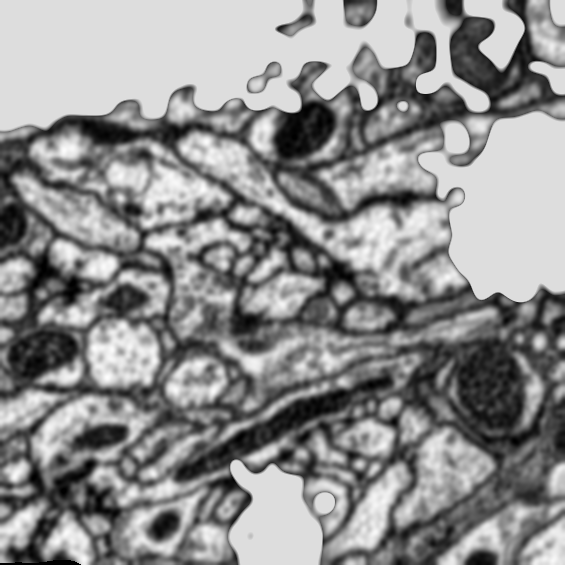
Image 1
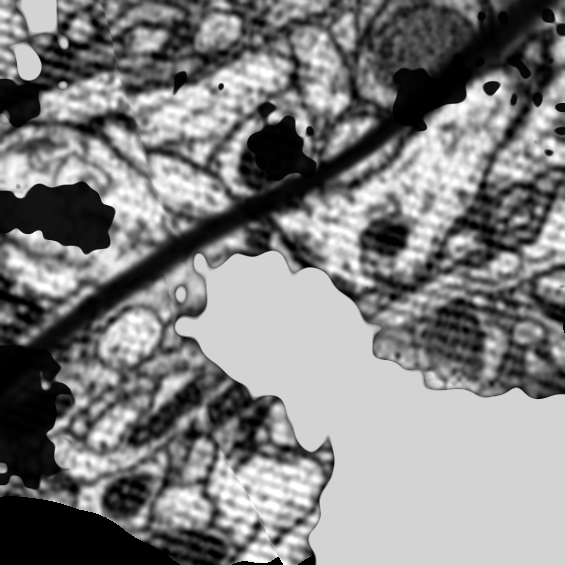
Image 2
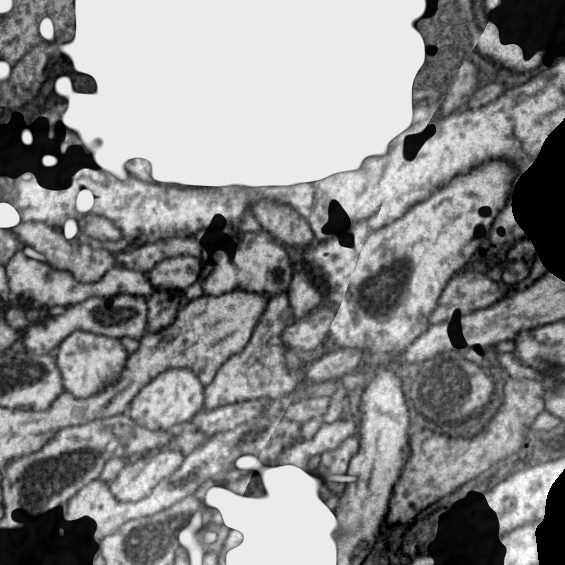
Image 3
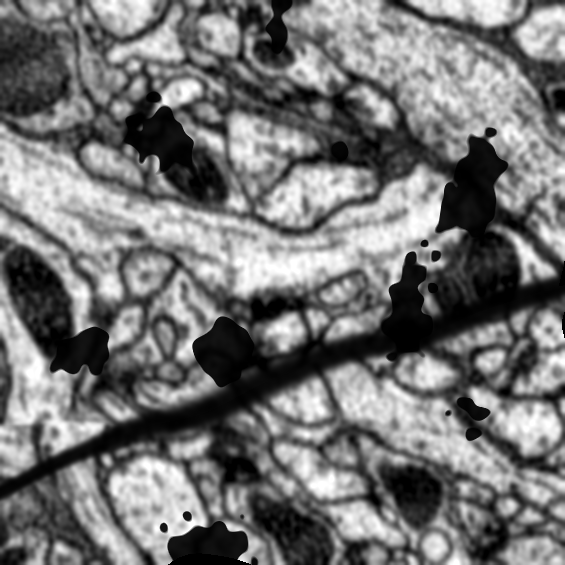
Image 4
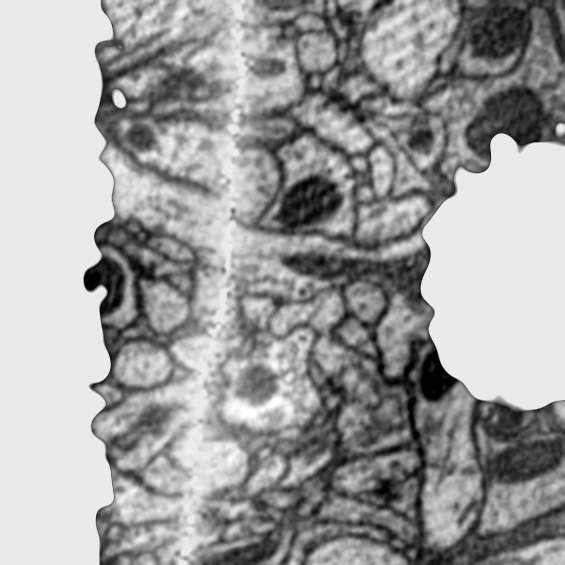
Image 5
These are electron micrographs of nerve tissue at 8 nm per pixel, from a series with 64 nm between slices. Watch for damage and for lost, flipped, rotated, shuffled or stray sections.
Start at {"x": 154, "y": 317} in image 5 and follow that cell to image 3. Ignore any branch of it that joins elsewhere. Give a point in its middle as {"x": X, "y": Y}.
{"x": 86, "y": 265}

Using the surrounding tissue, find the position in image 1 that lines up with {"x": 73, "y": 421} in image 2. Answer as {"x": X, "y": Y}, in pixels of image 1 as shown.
{"x": 126, "y": 452}

